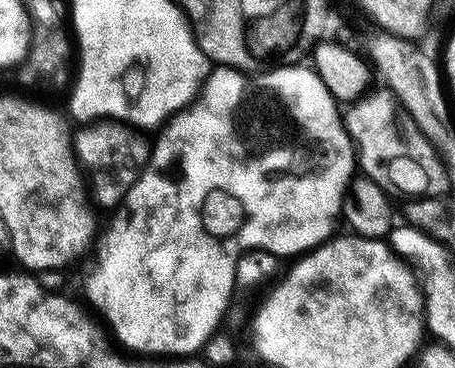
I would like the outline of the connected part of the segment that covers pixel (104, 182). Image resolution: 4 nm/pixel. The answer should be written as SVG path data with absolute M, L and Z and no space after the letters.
M100 119L74 130L75 155L89 178L89 189L96 202L99 200L110 207L122 206L129 187L133 187L143 166L147 164L149 141L142 136L146 137L138 128L110 119Z

